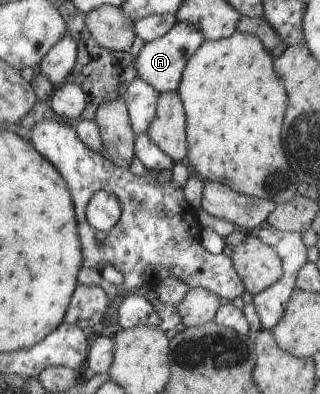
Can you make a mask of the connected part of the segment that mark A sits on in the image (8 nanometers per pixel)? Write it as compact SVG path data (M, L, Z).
M178 21L164 36L147 42L139 52L134 59L137 77L153 86L160 94L175 91L188 59L204 41L205 38L197 27Z

